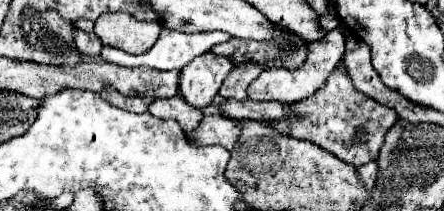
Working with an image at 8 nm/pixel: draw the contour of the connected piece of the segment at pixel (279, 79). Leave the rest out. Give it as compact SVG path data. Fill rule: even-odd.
M335 27L333 31L329 31L323 39L319 41L311 41L307 43L309 53L307 53L307 61L303 67L299 69L279 69L279 67L271 67L265 69L249 87L247 87L247 97L253 101L281 101L281 103L297 103L303 101L307 97L311 97L315 91L319 91L319 87L323 87L323 83L327 81L329 73L335 69L335 65L341 61L343 53L345 53L345 37L343 37L343 27Z

